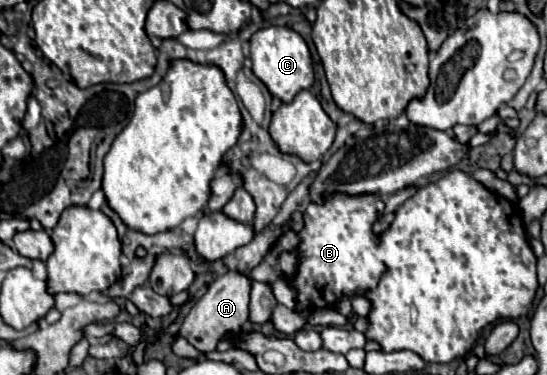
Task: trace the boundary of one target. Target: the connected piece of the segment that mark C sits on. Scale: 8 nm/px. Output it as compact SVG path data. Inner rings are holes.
M269 26L257 30L251 40L251 62L253 74L269 88L269 92L283 102L293 100L293 96L313 84L313 62L307 42L287 26Z

